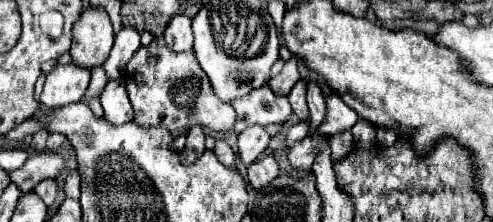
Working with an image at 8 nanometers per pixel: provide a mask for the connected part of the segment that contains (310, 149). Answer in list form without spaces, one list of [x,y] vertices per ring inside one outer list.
[[[305,137],[297,143],[293,143],[289,147],[289,153],[287,153],[287,159],[291,163],[291,167],[301,173],[301,171],[309,171],[311,165],[313,165],[313,157],[315,157],[315,147],[311,145],[311,137]]]

